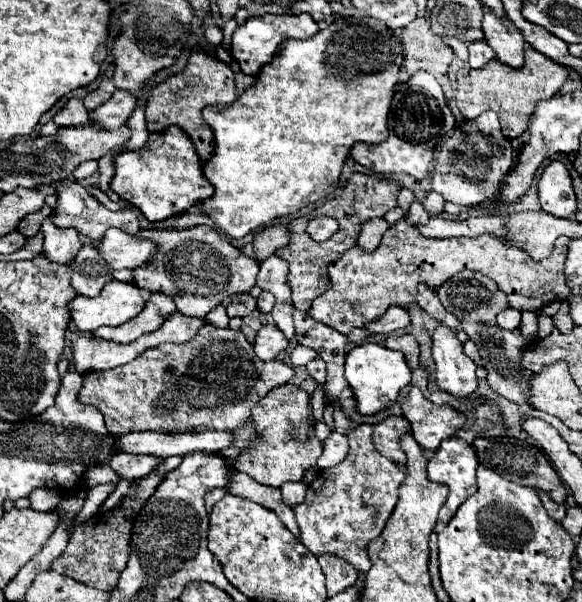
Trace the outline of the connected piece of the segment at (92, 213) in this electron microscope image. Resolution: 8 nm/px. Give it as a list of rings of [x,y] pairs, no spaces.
[[[79,182],[57,184],[57,208],[53,212],[53,224],[59,228],[75,228],[95,242],[101,242],[105,230],[111,226],[121,228],[121,230],[129,230],[133,234],[139,230],[139,220],[137,220],[135,212],[111,212],[111,210],[107,210]]]

